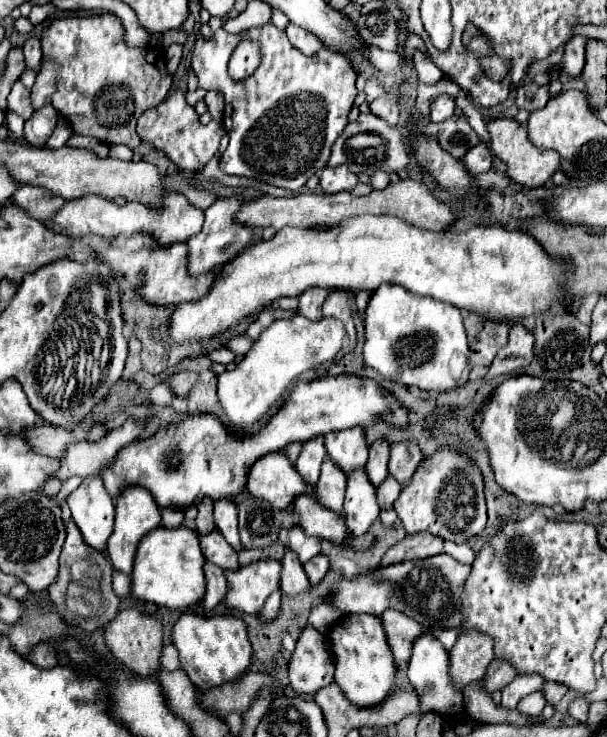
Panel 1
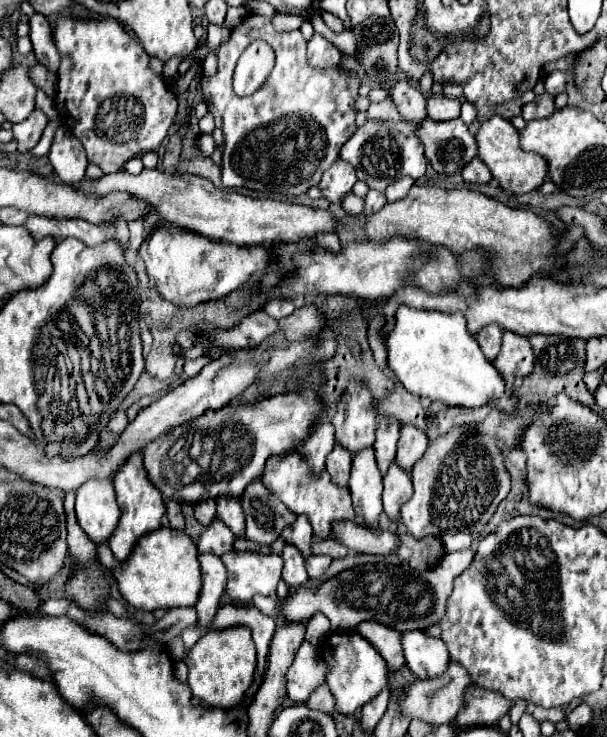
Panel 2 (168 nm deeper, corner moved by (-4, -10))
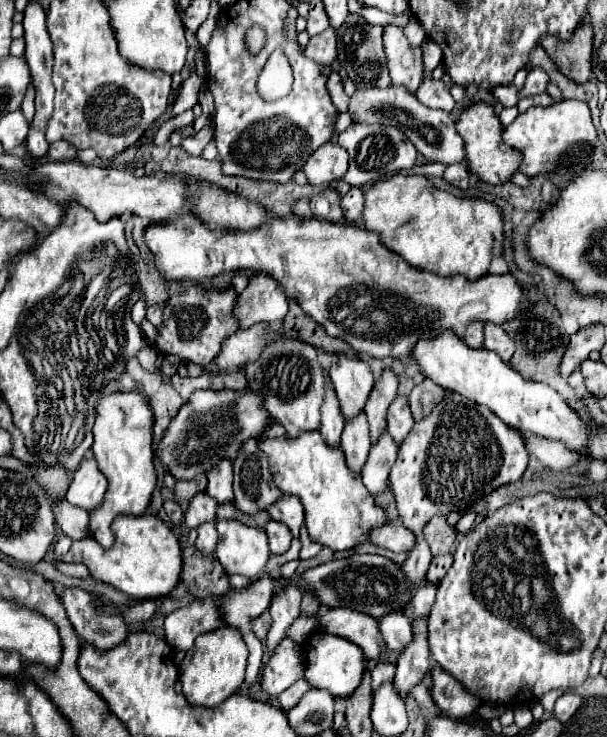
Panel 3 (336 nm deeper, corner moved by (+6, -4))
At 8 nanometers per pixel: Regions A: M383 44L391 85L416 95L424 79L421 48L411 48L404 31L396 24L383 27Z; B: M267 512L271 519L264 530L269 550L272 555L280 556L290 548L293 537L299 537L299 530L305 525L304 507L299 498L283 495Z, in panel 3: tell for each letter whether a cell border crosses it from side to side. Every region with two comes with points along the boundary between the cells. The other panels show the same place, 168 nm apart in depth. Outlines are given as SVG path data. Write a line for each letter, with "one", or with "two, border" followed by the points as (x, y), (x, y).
A: one
B: two, border (271, 519), (282, 523), (293, 536)

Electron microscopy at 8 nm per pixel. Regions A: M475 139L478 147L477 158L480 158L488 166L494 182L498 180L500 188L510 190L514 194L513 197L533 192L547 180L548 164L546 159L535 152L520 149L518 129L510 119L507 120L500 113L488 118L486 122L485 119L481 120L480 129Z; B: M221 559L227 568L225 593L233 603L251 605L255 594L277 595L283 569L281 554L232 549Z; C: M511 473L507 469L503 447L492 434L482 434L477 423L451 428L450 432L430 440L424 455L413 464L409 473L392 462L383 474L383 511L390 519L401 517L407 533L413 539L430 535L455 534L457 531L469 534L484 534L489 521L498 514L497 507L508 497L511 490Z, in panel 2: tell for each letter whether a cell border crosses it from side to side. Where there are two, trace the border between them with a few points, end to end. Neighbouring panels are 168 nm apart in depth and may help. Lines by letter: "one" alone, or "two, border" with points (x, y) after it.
A: one
B: one
C: two, border (409, 473), (412, 492), (401, 506), (401, 516)

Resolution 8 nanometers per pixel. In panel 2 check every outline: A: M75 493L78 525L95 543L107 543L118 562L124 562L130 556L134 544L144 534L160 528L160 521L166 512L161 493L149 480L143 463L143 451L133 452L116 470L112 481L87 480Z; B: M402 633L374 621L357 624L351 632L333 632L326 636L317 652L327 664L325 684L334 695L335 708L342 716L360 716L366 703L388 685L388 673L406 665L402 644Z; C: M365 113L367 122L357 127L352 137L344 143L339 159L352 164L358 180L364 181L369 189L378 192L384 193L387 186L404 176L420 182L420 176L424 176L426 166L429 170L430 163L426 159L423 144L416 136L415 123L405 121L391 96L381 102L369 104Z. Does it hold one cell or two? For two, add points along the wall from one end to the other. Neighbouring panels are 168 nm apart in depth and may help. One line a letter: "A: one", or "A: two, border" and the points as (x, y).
A: two, border (112, 481), (120, 515), (114, 530), (107, 538), (107, 542)
B: two, border (353, 631), (358, 632), (375, 647), (375, 650), (389, 669)
C: two, border (367, 120), (390, 119), (405, 121)

